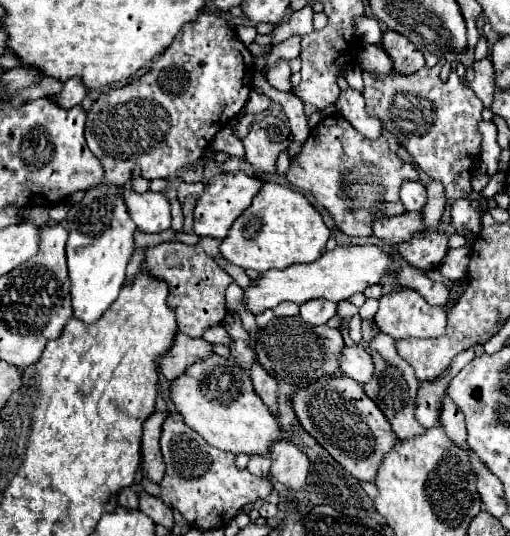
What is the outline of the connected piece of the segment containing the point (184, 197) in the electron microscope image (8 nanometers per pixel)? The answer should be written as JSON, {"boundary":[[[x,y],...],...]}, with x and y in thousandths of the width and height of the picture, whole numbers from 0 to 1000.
{"boundary":[[[357,340],[349,347],[349,373],[357,381],[357,396],[361,396],[361,433],[376,433],[376,388],[384,381],[384,373],[392,369],[392,362],[400,358],[400,343],[384,340],[384,343],[365,343]]]}

